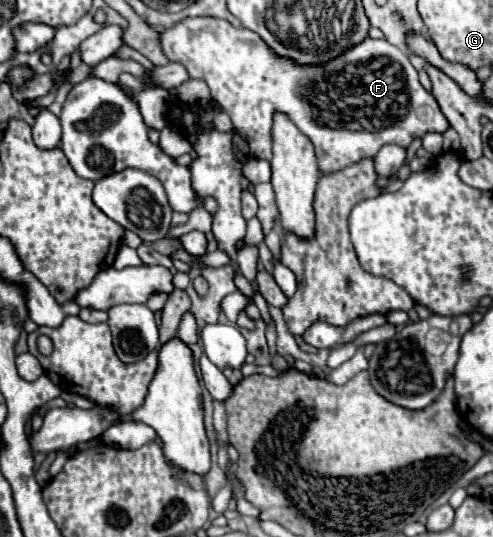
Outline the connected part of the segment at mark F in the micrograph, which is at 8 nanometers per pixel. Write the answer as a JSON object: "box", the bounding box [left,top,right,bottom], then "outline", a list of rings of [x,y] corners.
{"box":[159,16,451,174],"outline":[[[205,16],[185,18],[179,24],[173,24],[159,32],[159,42],[163,44],[163,54],[171,62],[183,64],[191,78],[207,82],[211,100],[229,114],[233,128],[243,136],[243,140],[247,140],[251,154],[263,160],[271,160],[271,124],[275,112],[287,112],[291,122],[313,142],[321,174],[337,172],[339,168],[347,168],[363,158],[373,158],[385,144],[407,148],[415,138],[423,138],[427,132],[443,134],[451,128],[435,96],[421,86],[409,56],[387,40],[367,38],[327,64],[295,64],[295,60],[275,56],[257,32],[235,28],[221,18]]]}

